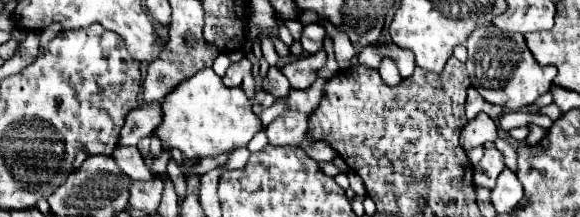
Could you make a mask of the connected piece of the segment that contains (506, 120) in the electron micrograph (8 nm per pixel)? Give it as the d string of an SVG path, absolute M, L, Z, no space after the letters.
M524 109L524 111L506 111L500 119L498 119L498 127L508 133L514 127L526 127L526 125L540 125L544 129L550 129L552 119L542 115L540 111L532 111L532 109Z

